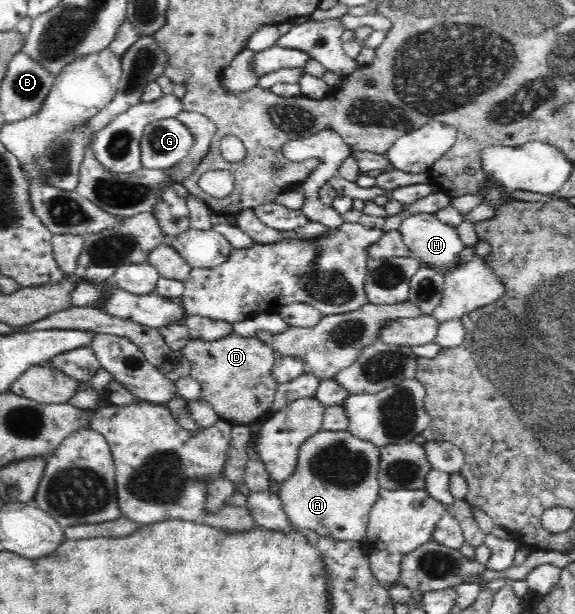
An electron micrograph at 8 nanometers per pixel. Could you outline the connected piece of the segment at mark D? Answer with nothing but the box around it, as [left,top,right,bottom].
[179,331,280,425]

